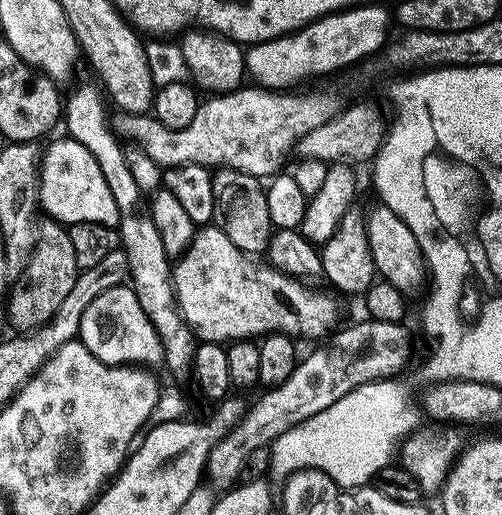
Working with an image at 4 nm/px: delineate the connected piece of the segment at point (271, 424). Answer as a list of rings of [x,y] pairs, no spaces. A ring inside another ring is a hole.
[[[363,319],[357,325],[337,328],[313,353],[299,358],[294,371],[281,385],[267,388],[266,392],[245,412],[239,424],[210,451],[206,470],[207,478],[214,481],[215,488],[227,491],[241,480],[246,459],[256,449],[268,449],[278,435],[286,435],[290,427],[298,427],[310,415],[326,411],[333,403],[338,403],[342,395],[350,395],[368,381],[381,381],[393,378],[403,367],[409,353],[408,333],[400,323],[382,323]],[[329,340],[329,341],[328,341]],[[328,341],[328,342],[327,342]]]

